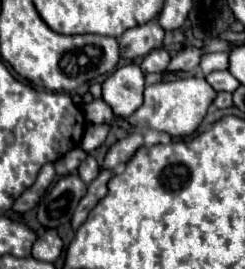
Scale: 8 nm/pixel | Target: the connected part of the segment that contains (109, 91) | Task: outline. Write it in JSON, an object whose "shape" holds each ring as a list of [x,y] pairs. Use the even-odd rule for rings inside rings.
{"shape":[[[127,64],[117,68],[103,82],[103,100],[111,106],[115,116],[129,118],[143,104],[145,76],[139,66]]]}

